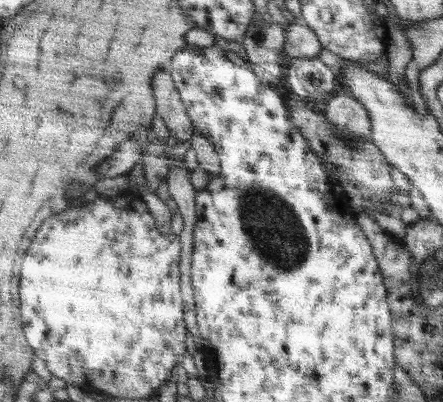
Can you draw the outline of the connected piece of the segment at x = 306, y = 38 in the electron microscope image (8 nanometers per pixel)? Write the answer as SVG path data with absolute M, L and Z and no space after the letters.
M300 23L291 24L288 39L284 45L284 50L290 59L318 58L322 49L314 31Z

